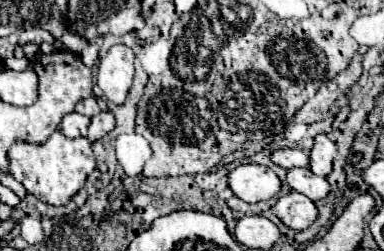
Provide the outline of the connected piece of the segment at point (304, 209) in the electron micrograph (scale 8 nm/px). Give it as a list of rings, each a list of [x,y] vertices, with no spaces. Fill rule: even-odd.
[[[291,191],[289,195],[281,197],[275,203],[273,211],[287,227],[291,227],[295,231],[305,231],[319,215],[315,203],[297,191]]]

